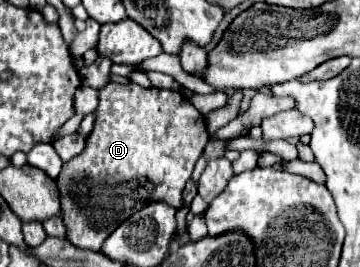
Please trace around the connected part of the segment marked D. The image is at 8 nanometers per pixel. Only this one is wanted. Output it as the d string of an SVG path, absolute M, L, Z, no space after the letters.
M109 82L103 90L99 90L99 106L95 114L97 120L93 132L87 138L87 148L79 156L65 162L61 174L55 180L61 198L63 222L67 226L65 238L73 246L89 250L99 250L105 238L119 226L119 222L127 220L133 212L151 202L165 200L169 206L181 208L185 182L189 180L197 158L209 142L205 118L187 98L171 90L145 90L137 84Z

